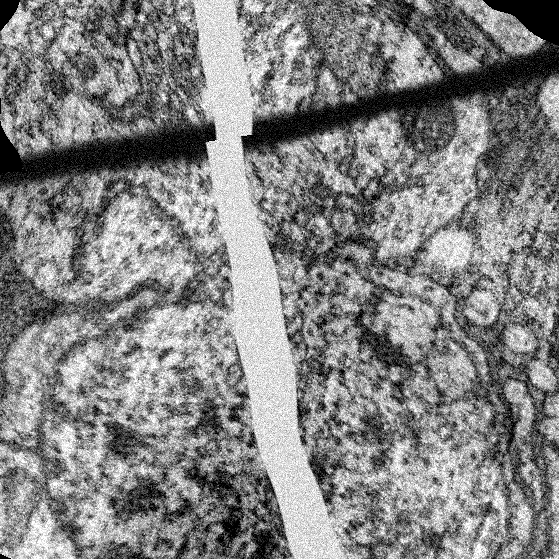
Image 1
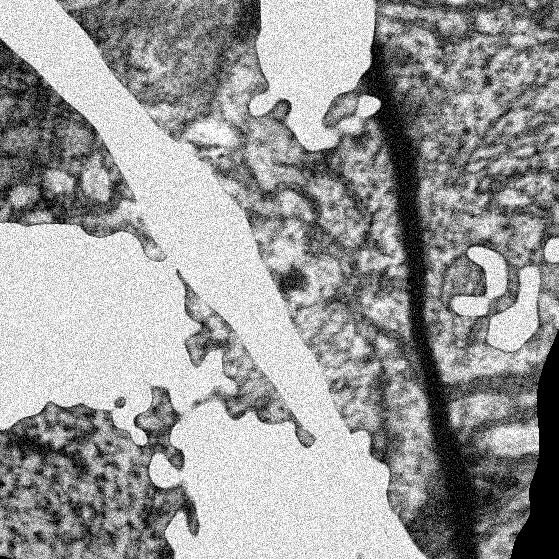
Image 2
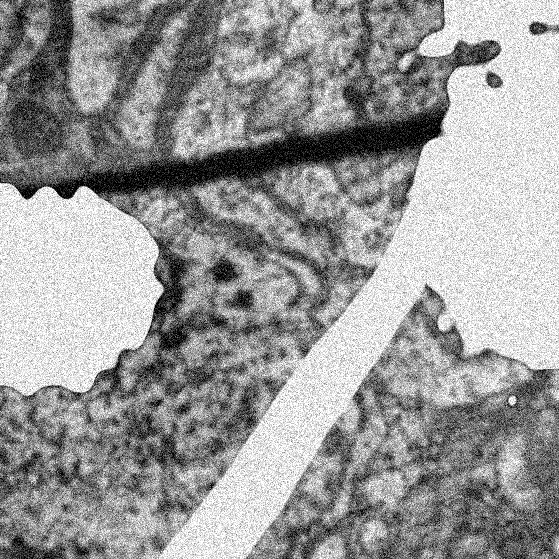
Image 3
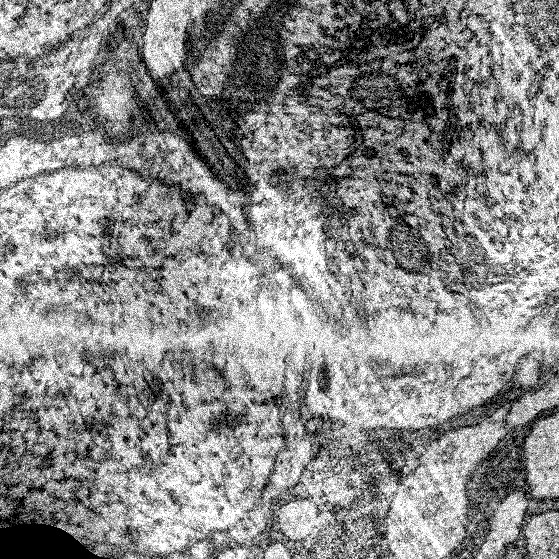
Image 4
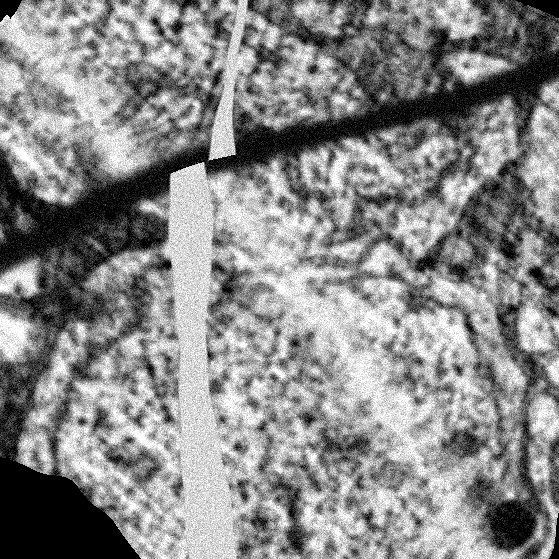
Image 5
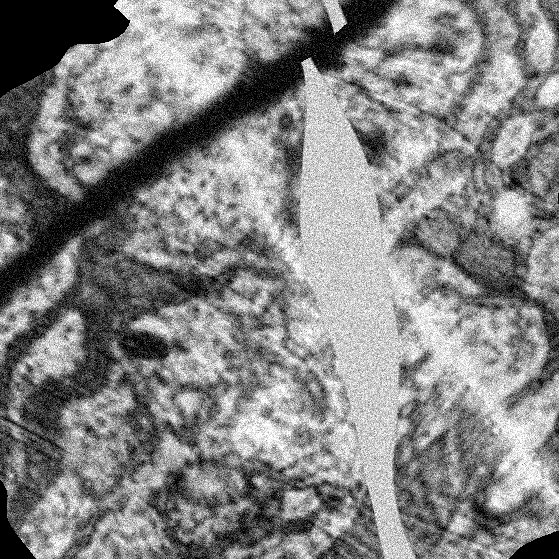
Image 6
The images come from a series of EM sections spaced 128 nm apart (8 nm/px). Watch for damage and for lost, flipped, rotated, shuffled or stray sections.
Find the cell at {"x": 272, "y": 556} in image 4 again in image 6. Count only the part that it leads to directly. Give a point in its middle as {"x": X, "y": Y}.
{"x": 551, "y": 91}

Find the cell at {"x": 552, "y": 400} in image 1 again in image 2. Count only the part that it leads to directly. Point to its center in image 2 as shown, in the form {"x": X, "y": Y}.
{"x": 0, "y": 211}

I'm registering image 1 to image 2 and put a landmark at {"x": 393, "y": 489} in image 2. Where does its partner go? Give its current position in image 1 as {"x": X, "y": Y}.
{"x": 21, "y": 418}

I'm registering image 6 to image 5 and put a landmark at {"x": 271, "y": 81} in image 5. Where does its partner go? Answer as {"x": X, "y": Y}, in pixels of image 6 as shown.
{"x": 269, "y": 535}

